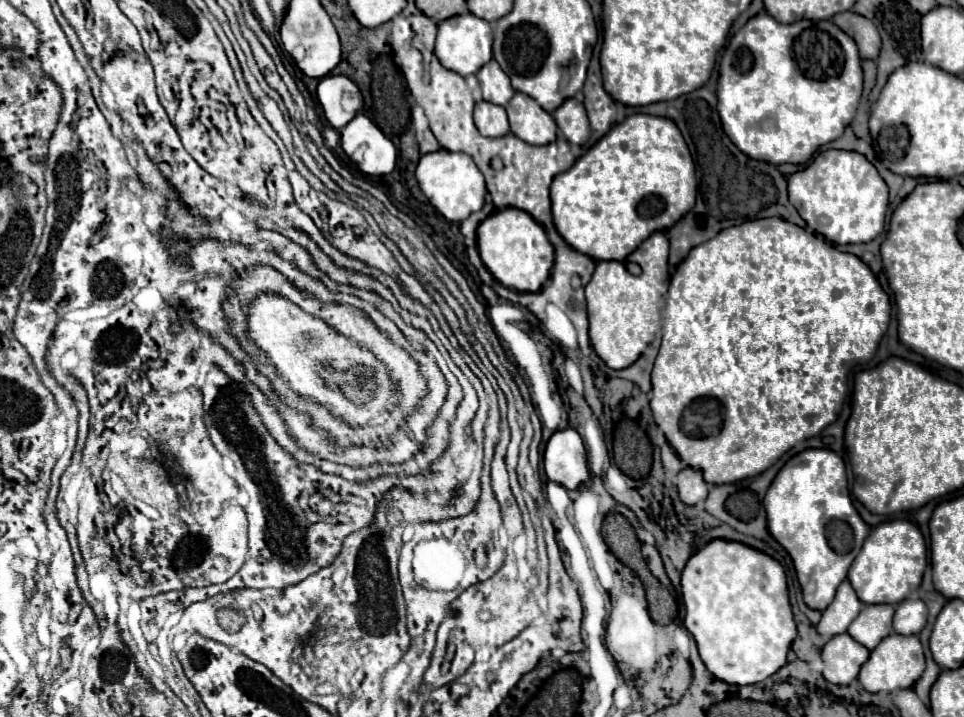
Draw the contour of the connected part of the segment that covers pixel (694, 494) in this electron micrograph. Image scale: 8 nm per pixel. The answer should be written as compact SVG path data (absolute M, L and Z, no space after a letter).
M690 467L682 469L678 475L678 497L684 505L698 505L708 497L708 483L702 479L700 471Z

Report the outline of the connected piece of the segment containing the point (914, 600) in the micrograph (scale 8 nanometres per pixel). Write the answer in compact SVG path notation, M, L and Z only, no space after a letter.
M908 597L904 603L896 605L896 615L894 615L894 631L900 635L918 635L922 627L926 625L928 609L924 601L918 597Z

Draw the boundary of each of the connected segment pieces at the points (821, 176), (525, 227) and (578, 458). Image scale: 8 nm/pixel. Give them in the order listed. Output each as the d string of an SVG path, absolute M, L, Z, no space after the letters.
M838 149L822 151L804 171L788 177L788 195L808 229L832 243L868 243L884 231L888 187L876 167L860 153Z
M512 207L502 209L480 223L478 251L496 281L504 283L504 287L508 289L524 293L538 293L544 281L550 277L550 269L554 265L554 249L544 229L526 211Z
M558 429L552 433L544 449L544 471L550 481L566 489L578 489L588 481L588 459L578 431Z

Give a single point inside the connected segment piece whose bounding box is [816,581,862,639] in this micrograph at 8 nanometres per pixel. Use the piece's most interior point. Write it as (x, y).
(835, 620)

